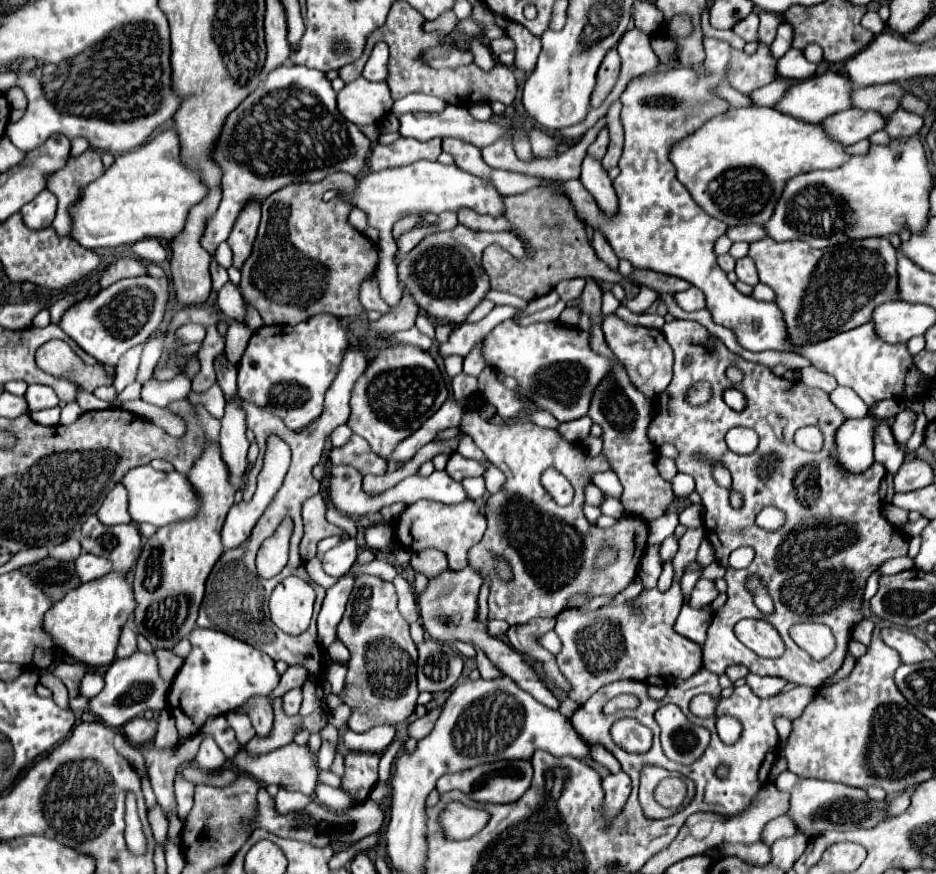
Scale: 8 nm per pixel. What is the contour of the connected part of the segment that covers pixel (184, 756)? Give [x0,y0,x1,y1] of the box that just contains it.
[140,732,206,818]

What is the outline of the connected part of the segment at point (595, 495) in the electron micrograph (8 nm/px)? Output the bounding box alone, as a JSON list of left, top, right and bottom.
[586,486,604,506]

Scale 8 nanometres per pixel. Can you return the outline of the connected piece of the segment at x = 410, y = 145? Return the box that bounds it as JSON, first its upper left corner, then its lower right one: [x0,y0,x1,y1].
[368,138,442,170]

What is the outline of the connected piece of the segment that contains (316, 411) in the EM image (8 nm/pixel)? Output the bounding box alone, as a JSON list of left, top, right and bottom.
[238,314,350,432]

